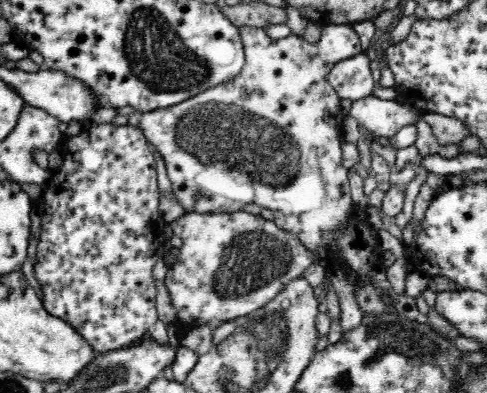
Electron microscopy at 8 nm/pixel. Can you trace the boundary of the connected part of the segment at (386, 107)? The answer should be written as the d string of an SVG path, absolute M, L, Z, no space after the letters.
M373 94L355 99L349 109L349 115L358 121L359 127L372 131L376 137L394 138L403 127L416 125L416 121L422 119L422 112L411 108L405 103L397 103L394 100L379 99Z

